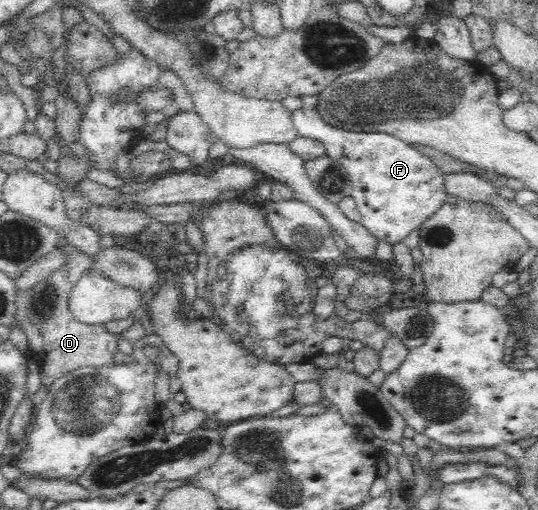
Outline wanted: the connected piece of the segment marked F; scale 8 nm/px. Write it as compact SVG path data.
M301 107L291 112L300 137L320 141L326 155L348 170L360 223L380 241L398 244L419 228L446 201L444 173L434 162L394 135L384 132L354 132L332 127L314 109Z

